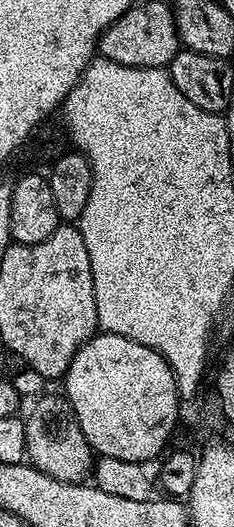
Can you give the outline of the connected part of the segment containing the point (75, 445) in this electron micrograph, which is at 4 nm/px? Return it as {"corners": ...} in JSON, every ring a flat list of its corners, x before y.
{"corners":[[63,396,44,397,32,409,32,414,24,417,26,427,26,447,28,448,27,460,34,468,42,470,46,475,50,475,59,481,83,482,84,477,93,472,94,454,86,435,82,435,82,427,78,427,75,415,72,414,72,407]]}

